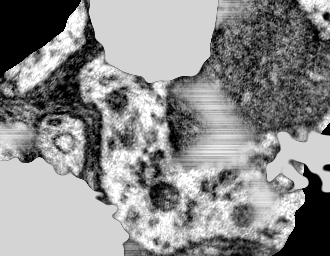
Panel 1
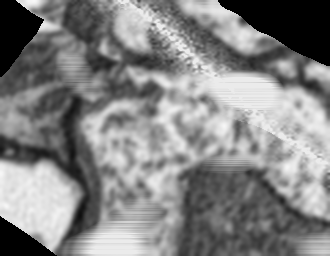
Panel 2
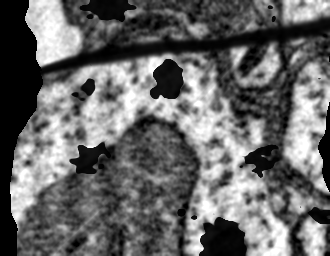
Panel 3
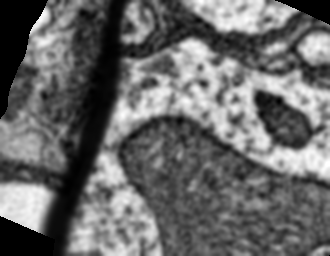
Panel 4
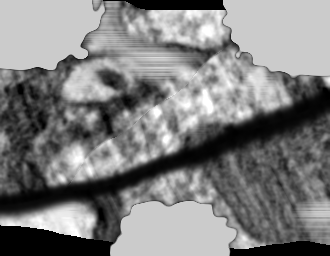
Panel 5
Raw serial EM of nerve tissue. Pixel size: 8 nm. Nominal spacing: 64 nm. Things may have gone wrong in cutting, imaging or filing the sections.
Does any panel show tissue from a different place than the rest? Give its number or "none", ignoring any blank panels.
none

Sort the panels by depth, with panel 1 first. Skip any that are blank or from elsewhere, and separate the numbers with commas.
1, 4, 5, 3, 2

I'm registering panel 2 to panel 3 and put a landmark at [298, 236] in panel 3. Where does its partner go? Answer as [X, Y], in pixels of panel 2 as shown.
[307, 79]

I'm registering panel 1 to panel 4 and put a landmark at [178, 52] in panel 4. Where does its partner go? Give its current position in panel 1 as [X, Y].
[100, 84]

